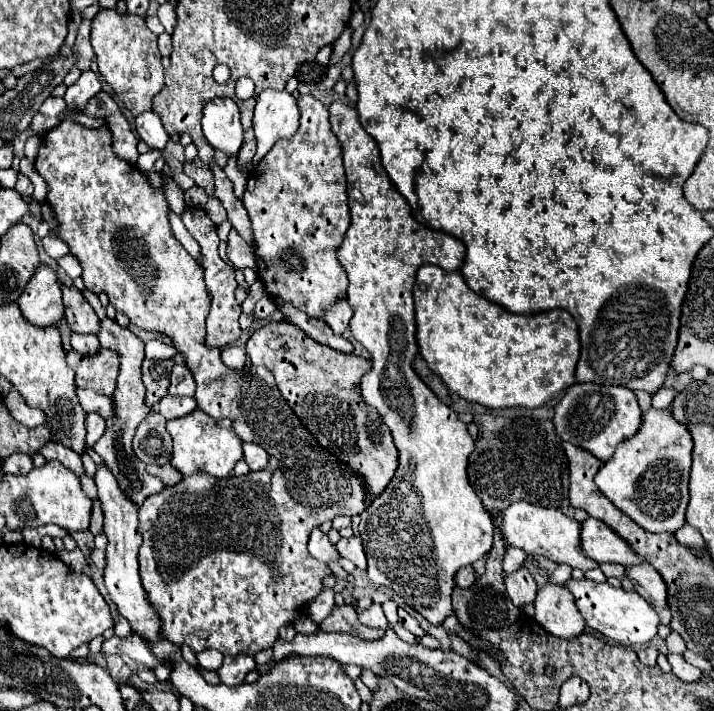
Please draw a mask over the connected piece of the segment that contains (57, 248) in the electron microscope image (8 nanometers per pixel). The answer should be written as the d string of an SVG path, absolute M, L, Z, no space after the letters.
M50 233L46 239L42 239L42 247L52 259L60 259L62 255L68 255L68 245L54 233Z

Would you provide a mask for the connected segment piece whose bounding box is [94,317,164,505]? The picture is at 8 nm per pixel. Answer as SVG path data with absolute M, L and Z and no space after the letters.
M104 317L100 319L102 329L96 333L100 345L114 349L120 355L120 375L118 375L118 387L114 391L114 411L116 415L106 419L106 431L104 435L94 443L94 451L104 459L106 467L110 467L112 475L116 477L120 489L124 491L124 495L134 501L136 505L142 505L146 501L146 497L160 493L162 491L162 481L154 475L150 475L146 471L146 465L142 461L138 461L138 457L134 457L132 451L132 437L134 437L134 429L138 427L138 423L150 415L150 407L146 407L144 403L144 383L140 379L140 365L144 361L144 343L130 331L120 327L116 321Z

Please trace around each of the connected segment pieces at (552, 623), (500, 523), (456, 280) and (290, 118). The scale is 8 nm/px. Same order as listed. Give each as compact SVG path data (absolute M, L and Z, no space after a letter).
M544 585L534 601L534 619L554 637L578 637L584 629L584 617L578 613L574 597L560 585Z
M516 501L514 505L502 509L502 513L492 515L492 521L498 527L506 545L524 549L530 555L536 553L544 555L556 563L568 563L570 567L580 567L582 571L598 567L596 561L584 557L584 553L580 551L580 523L576 519L566 517L560 509L548 509L526 501Z
M422 265L414 283L416 343L420 357L444 381L444 385L466 401L484 407L524 407L536 409L576 383L576 363L580 355L578 325L572 315L562 309L536 315L514 315L504 307L476 295L458 271L444 271L438 265Z
M266 89L256 99L254 109L254 133L258 141L258 151L252 159L256 165L278 139L290 139L298 131L300 109L298 99L284 91Z

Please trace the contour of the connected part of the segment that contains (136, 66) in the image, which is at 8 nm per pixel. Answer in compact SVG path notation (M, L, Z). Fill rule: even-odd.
M102 9L92 21L92 47L98 59L98 73L110 83L118 99L136 117L152 107L154 95L162 91L164 67L156 45L156 35L146 27L142 15L118 15L114 9Z

